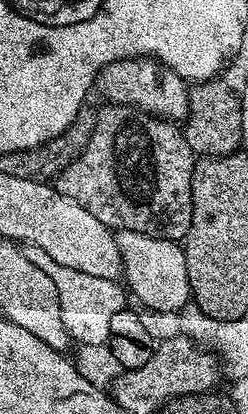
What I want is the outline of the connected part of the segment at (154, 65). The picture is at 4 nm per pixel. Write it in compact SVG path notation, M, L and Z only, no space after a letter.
M153 56L129 57L123 61L108 63L98 72L93 88L109 104L130 105L144 113L152 113L163 121L175 123L185 122L188 115L188 99L190 89L188 83L180 75L166 65L161 65Z

